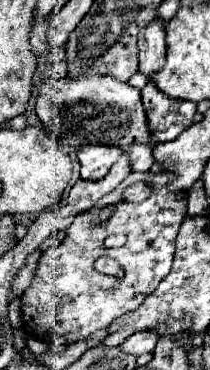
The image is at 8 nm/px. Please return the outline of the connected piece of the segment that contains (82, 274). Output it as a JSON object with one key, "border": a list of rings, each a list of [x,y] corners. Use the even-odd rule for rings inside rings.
{"border":[[[166,172],[128,174],[126,180],[122,180],[122,184],[114,192],[110,192],[110,196],[104,196],[98,204],[94,204],[90,212],[74,218],[74,222],[66,230],[66,238],[58,246],[42,252],[32,284],[20,296],[22,326],[30,338],[50,340],[50,336],[54,336],[60,344],[78,342],[92,332],[108,326],[118,316],[138,308],[142,300],[146,300],[146,296],[150,296],[154,288],[158,288],[162,278],[172,268],[172,256],[176,248],[174,240],[182,220],[186,218],[188,206],[188,194],[184,190],[168,190],[166,180],[170,180]],[[140,180],[152,184],[152,196],[142,204],[122,202],[124,188]],[[106,206],[116,208],[112,218],[106,224],[94,226],[94,216]],[[116,232],[124,232],[128,236],[128,242],[122,248],[110,250],[104,246],[104,240]],[[100,256],[118,260],[126,270],[126,276],[116,278],[94,270],[94,260]]]}

